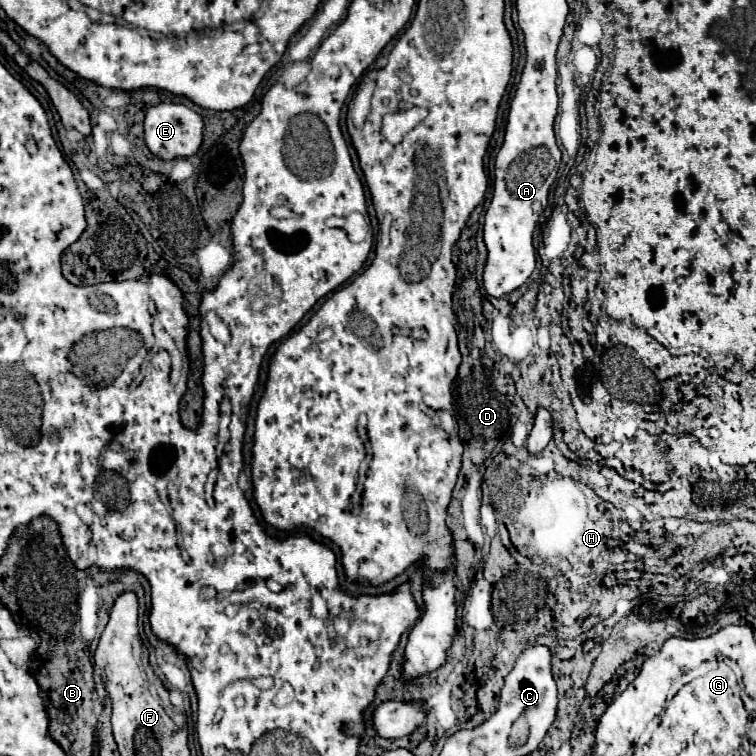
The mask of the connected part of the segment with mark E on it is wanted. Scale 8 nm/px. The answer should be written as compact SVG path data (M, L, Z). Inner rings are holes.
M158 103L146 111L144 117L144 143L160 159L190 157L200 149L202 143L202 117L182 103Z

